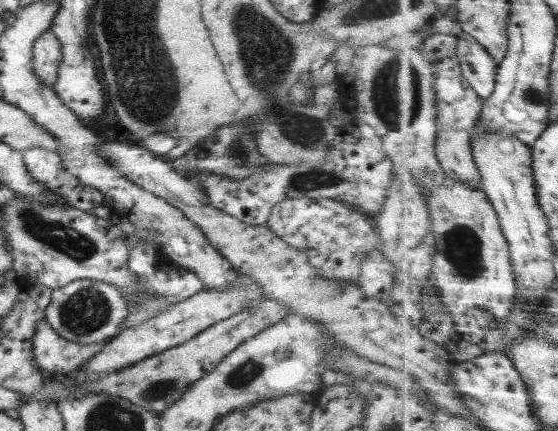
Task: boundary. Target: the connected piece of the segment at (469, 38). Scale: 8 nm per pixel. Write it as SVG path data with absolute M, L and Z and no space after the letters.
M464 30L459 35L458 50L463 71L471 85L483 98L490 98L497 87L500 65L476 37Z

